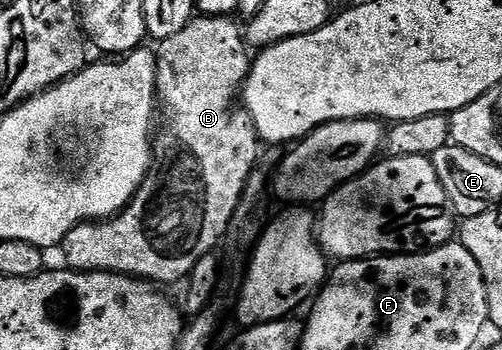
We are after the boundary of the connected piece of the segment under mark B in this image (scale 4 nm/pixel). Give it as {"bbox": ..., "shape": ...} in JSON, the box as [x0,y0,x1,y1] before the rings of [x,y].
{"bbox":[62,17,262,284],"shape":[[[193,17],[191,22],[159,43],[156,55],[156,97],[164,102],[168,126],[157,133],[148,175],[136,195],[119,214],[104,220],[81,222],[64,237],[62,251],[69,270],[109,270],[149,284],[187,279],[200,257],[211,254],[227,235],[228,225],[243,199],[252,171],[257,169],[262,139],[247,110],[238,108],[248,69],[252,67],[245,31],[235,17]]]}

